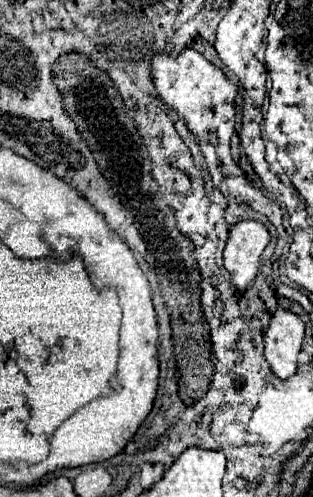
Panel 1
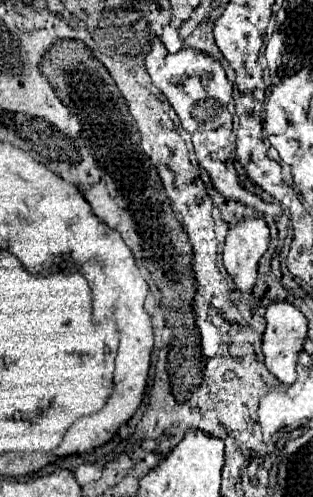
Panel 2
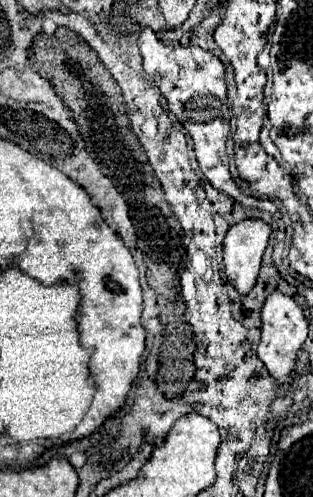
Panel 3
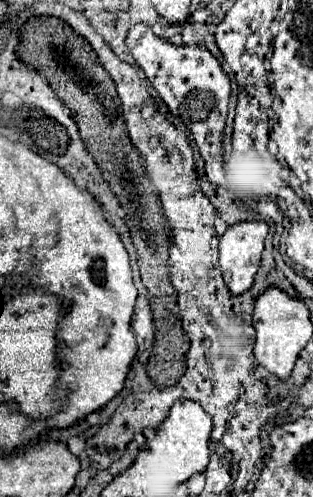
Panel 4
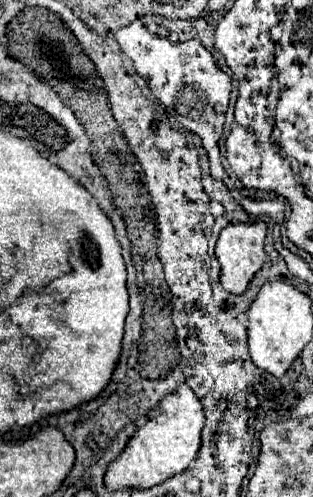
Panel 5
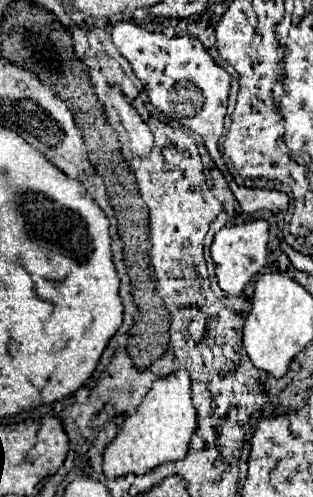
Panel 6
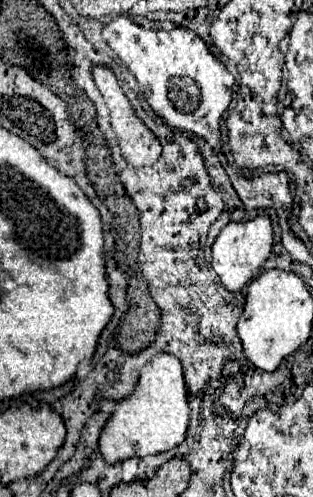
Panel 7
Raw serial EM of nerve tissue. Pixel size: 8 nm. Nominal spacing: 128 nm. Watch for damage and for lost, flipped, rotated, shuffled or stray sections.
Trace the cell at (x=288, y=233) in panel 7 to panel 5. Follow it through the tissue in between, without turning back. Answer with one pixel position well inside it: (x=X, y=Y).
(x=298, y=266)

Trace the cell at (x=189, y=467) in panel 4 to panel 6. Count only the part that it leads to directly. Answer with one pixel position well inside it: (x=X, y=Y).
(x=159, y=432)

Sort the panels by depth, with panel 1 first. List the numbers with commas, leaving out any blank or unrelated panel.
1, 2, 3, 4, 5, 6, 7

